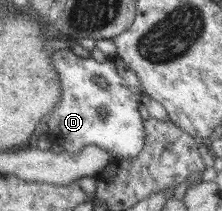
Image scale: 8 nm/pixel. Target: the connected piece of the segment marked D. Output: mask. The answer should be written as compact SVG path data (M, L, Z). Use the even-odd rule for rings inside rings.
M61 48L51 54L53 70L57 72L57 79L59 81L59 88L61 88L61 95L57 105L47 114L46 137L51 143L59 144L63 147L65 152L73 154L85 145L94 145L105 152L111 154L111 159L131 159L141 151L145 141L145 131L143 127L143 119L137 112L137 107L141 103L143 95L142 87L139 79L134 71L129 70L126 66L116 59L107 58L103 63L97 63L91 56L88 58L81 58L69 48ZM93 77L103 77L107 86L101 88ZM97 109L105 109L105 116L101 116Z

